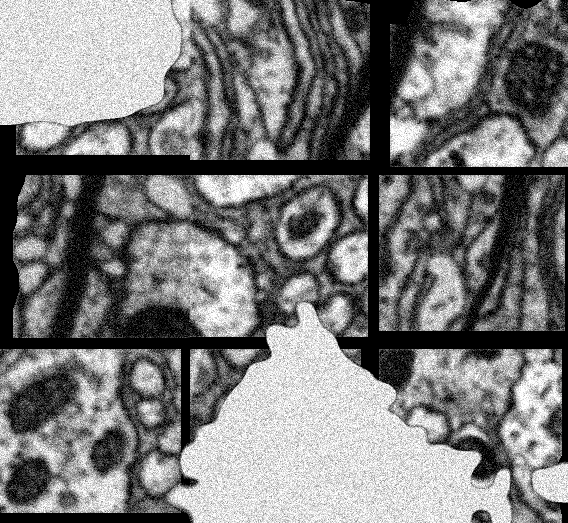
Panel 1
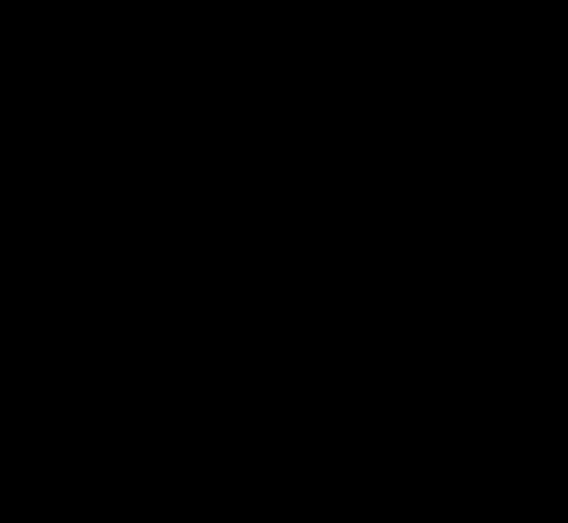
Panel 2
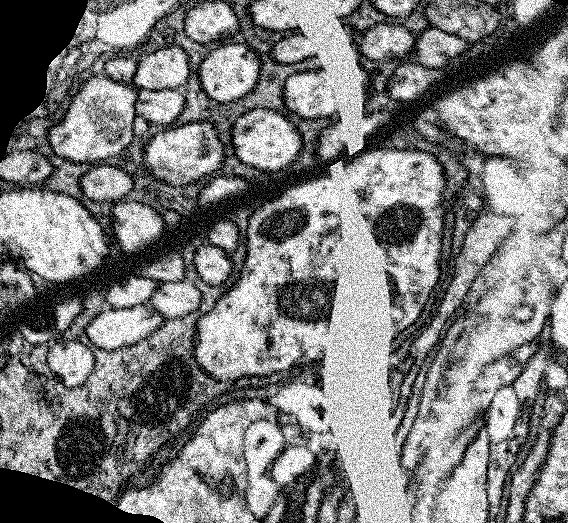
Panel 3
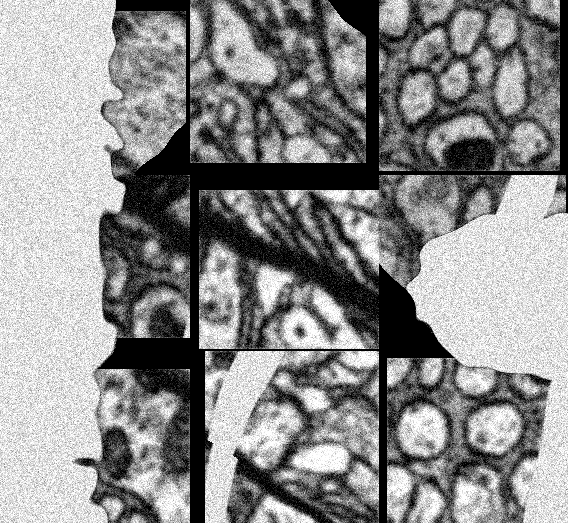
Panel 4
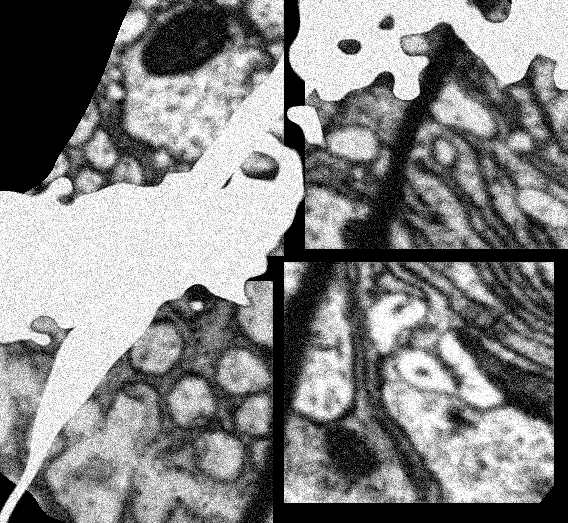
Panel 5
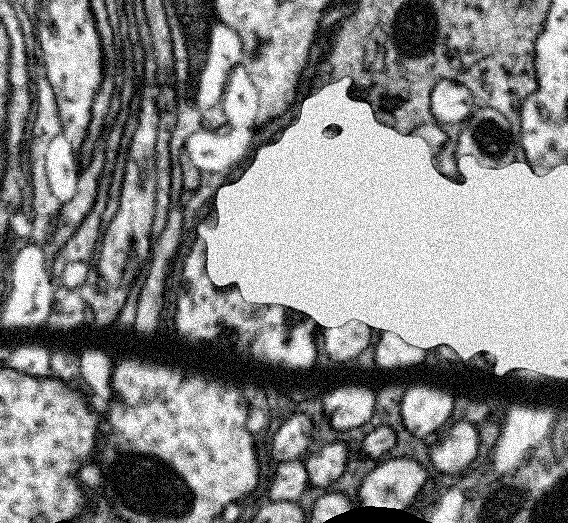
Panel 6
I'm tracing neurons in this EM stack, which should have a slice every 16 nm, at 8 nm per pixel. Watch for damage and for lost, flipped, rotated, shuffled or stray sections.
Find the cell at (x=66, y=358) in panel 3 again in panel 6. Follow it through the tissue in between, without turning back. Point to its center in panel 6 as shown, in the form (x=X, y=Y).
(x=448, y=102)

